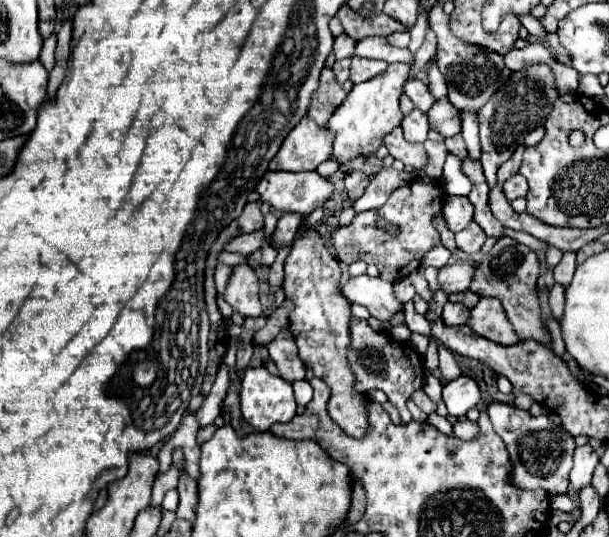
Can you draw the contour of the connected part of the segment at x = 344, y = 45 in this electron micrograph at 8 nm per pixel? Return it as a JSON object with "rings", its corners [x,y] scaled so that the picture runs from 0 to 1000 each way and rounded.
{"rings":[[[557,65],[550,73],[550,84],[547,84],[547,99],[553,110],[567,110],[567,106],[580,106],[583,102],[583,73],[576,73],[573,65]]]}

